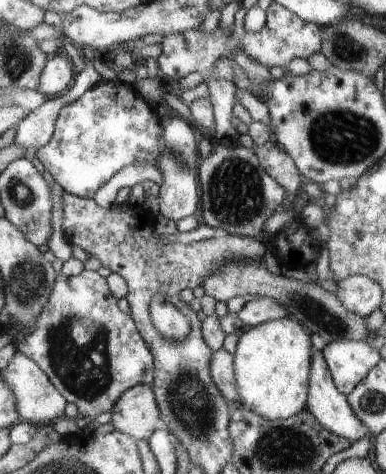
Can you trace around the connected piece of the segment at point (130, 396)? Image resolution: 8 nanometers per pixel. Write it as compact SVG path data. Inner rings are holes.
M135 385L125 391L111 414L111 423L117 432L129 435L136 441L149 439L160 419L152 385Z

